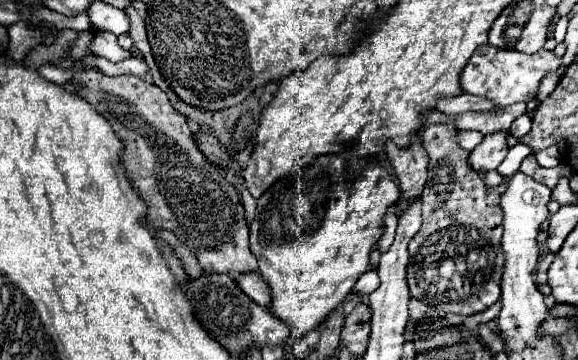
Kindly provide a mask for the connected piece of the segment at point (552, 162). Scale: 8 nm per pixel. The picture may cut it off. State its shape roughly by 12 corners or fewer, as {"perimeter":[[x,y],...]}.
{"perimeter":[[558,147],[536,151],[540,167],[556,167]]}

